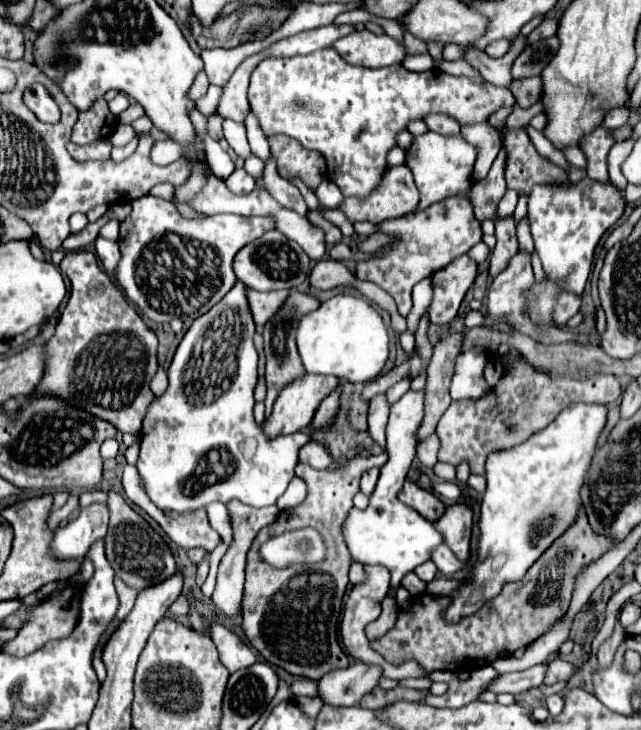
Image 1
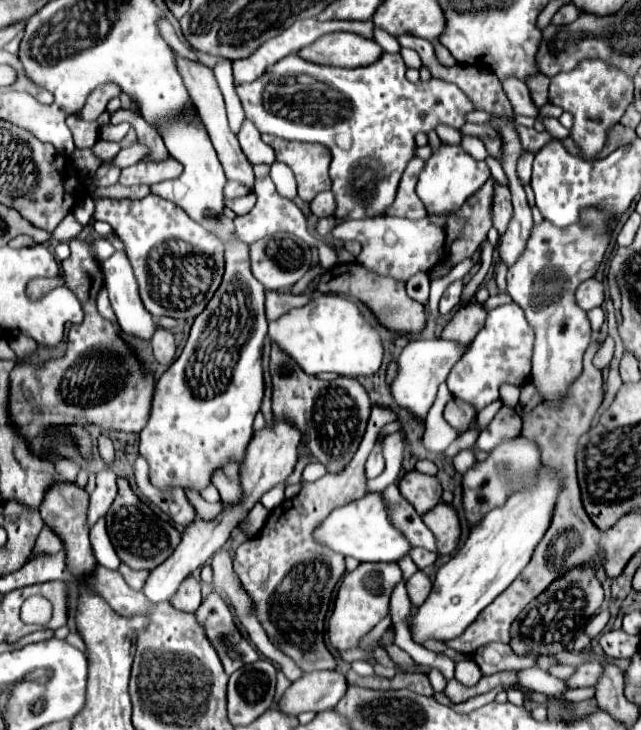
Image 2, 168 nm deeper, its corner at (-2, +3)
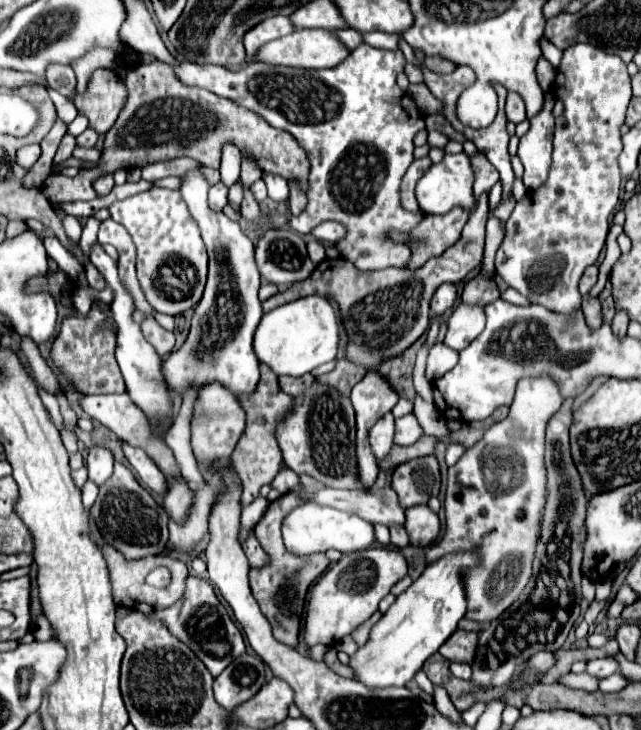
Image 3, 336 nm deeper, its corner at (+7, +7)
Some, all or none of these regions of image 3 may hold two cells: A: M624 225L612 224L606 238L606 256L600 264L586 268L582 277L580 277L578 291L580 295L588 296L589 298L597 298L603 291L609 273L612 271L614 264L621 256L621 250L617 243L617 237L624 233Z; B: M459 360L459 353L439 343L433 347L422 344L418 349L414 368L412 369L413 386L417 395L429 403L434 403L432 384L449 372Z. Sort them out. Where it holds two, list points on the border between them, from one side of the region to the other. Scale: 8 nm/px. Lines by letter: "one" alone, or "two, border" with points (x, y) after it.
A: two, border (598, 267), (597, 281), (587, 292), (587, 295)
B: two, border (431, 348), (427, 354), (424, 376), (432, 383)

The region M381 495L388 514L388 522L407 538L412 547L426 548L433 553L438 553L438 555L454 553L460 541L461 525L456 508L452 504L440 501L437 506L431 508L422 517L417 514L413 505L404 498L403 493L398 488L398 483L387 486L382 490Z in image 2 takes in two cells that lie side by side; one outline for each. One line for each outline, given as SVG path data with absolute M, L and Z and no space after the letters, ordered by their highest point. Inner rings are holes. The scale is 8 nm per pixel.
M398 483L387 486L381 495L388 514L388 522L407 538L412 547L426 548L436 553L434 534L425 526L422 516L417 514L413 505L404 498Z
M443 501L423 514L423 523L434 534L438 555L451 555L458 547L461 525L457 514L452 504Z

